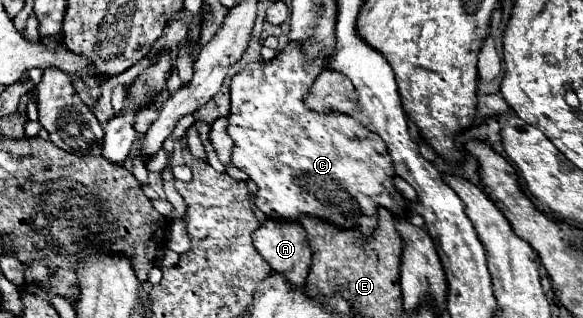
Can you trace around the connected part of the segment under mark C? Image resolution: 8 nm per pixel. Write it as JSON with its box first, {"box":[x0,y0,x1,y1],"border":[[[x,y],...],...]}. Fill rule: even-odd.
{"box":[227,43,411,237],"border":[[[289,43],[283,53],[279,53],[275,59],[271,61],[261,61],[261,63],[249,63],[245,65],[245,69],[241,73],[237,73],[231,81],[231,115],[229,115],[229,127],[227,127],[227,133],[229,137],[235,141],[235,147],[233,147],[233,155],[231,155],[231,163],[235,163],[241,171],[245,171],[255,183],[257,183],[257,193],[255,193],[255,205],[259,211],[265,213],[265,217],[271,217],[273,221],[297,221],[301,217],[317,217],[325,223],[331,223],[339,229],[355,229],[359,231],[363,237],[373,237],[375,229],[377,229],[377,209],[379,207],[385,207],[387,211],[391,211],[391,215],[395,215],[395,219],[405,219],[411,211],[411,205],[409,201],[405,201],[405,197],[397,191],[393,179],[395,179],[395,167],[393,167],[393,161],[387,153],[387,145],[383,145],[383,141],[379,139],[377,133],[369,131],[367,127],[363,127],[357,119],[349,117],[349,115],[341,115],[341,113],[311,113],[311,109],[307,109],[303,105],[303,95],[309,91],[309,87],[313,85],[313,81],[317,79],[319,73],[315,71],[321,71],[319,69],[321,61],[313,61],[309,67],[305,65],[305,57],[303,57],[303,47],[301,45],[293,45]]]}

